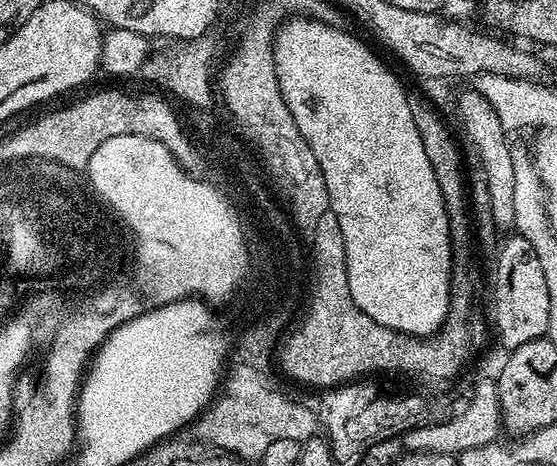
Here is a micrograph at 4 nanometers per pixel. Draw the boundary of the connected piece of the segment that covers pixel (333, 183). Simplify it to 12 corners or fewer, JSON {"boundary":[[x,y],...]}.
{"boundary":[[291,17],[282,99],[356,306],[427,339],[452,240],[409,90],[357,34]]}

